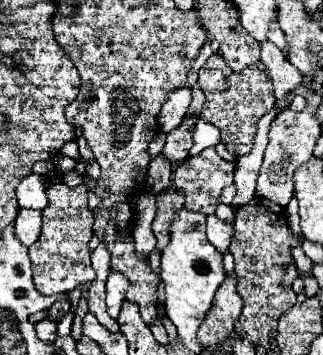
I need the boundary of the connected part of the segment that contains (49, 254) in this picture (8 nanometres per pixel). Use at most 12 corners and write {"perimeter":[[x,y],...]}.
{"perimeter":[[84,185],[48,187],[30,247],[34,287],[90,281],[94,217]]}

